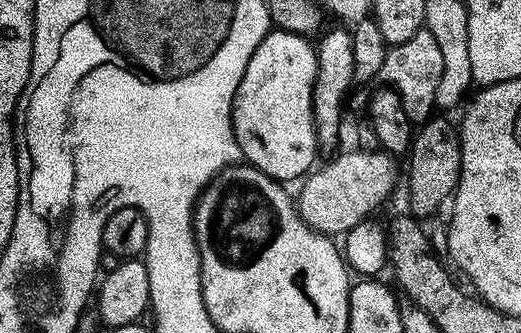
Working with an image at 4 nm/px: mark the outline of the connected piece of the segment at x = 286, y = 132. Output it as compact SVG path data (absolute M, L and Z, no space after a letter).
M279 27L268 32L246 63L246 71L236 92L236 102L232 105L232 130L243 160L281 183L289 183L295 177L303 178L313 168L312 160L315 159L316 147L318 148L315 115L312 113L316 50L313 42L308 41L311 40L307 36L289 33L287 29Z

